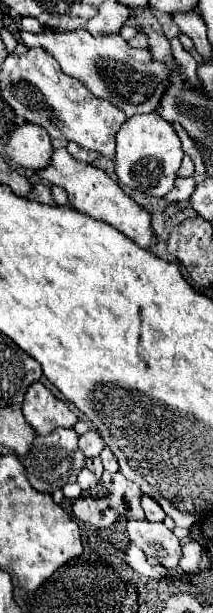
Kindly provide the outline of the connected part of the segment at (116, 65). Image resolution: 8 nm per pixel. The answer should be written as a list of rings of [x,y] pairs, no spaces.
[[[21,31],[21,41],[27,47],[51,49],[53,57],[59,61],[65,75],[79,79],[95,97],[109,99],[113,105],[121,107],[127,117],[137,113],[153,113],[161,105],[161,99],[169,87],[171,71],[163,61],[153,59],[151,49],[133,49],[121,35],[111,37],[91,37],[87,31],[45,31],[33,35]]]

